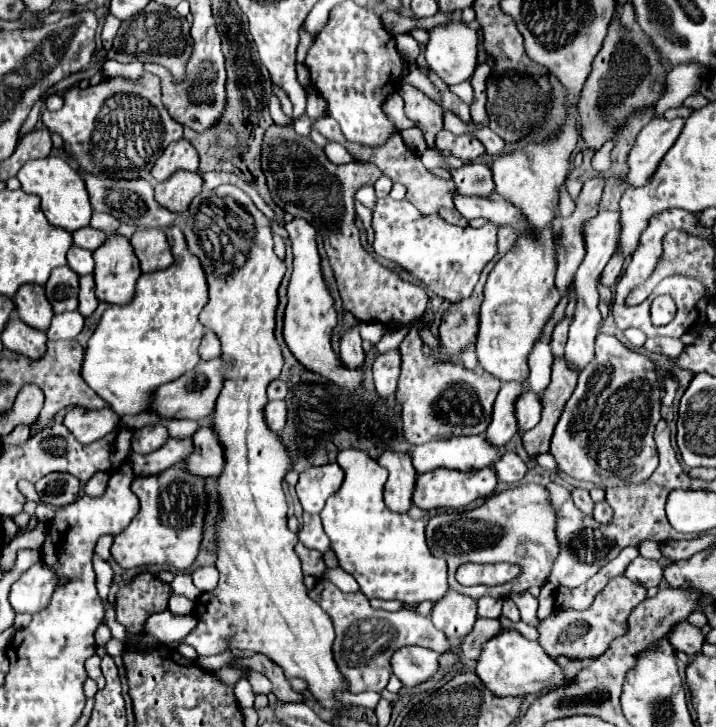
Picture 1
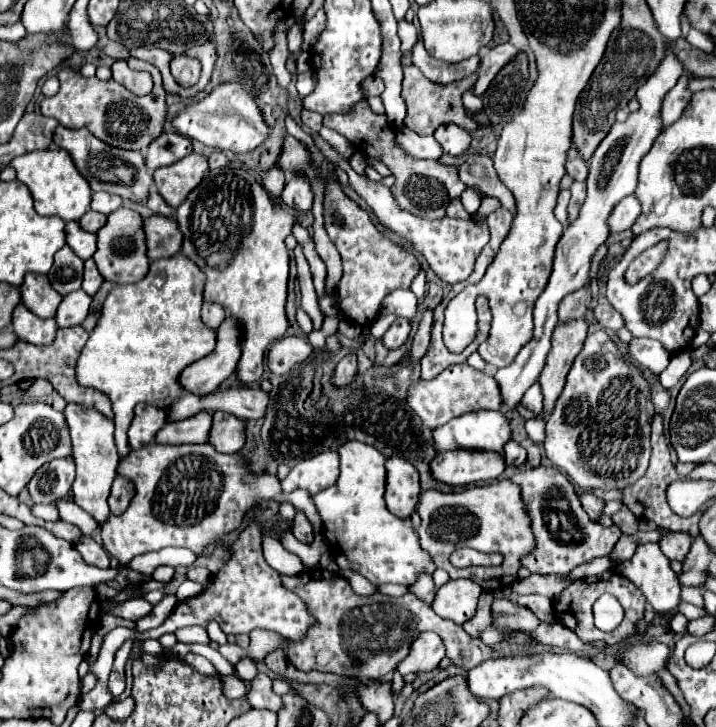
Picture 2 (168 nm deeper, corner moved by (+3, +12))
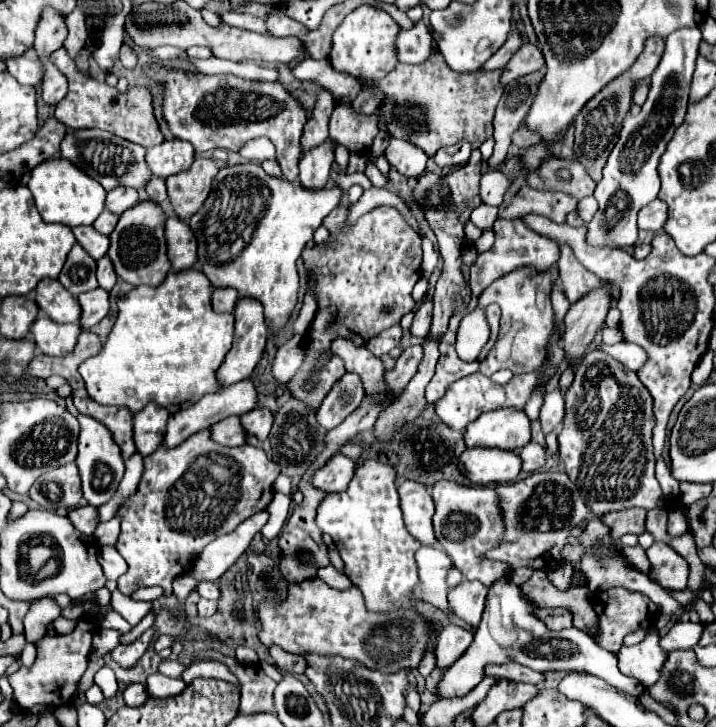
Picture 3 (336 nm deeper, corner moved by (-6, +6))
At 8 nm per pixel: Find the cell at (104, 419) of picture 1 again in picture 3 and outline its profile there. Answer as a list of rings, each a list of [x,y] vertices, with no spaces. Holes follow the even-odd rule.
[[[78,416],[80,422],[80,438],[78,438],[78,458],[76,458],[76,466],[80,470],[80,478],[82,478],[82,492],[84,498],[90,506],[102,506],[106,504],[118,490],[118,484],[124,476],[124,458],[120,452],[120,446],[114,442],[110,430],[90,418],[90,416]]]

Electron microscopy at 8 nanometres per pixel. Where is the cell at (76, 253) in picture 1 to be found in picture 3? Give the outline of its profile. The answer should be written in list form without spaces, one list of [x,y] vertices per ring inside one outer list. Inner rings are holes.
[[[78,226],[72,230],[78,244],[94,258],[100,260],[102,256],[106,256],[108,252],[108,236],[96,232],[92,226]]]

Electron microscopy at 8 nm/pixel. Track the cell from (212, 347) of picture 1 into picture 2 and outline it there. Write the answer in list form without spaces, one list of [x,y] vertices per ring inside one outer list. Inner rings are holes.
[[[203,302],[203,310],[201,310],[201,316],[203,316],[203,322],[209,326],[209,328],[219,328],[219,324],[223,322],[225,318],[225,308],[221,308],[221,304],[209,304],[209,302]]]

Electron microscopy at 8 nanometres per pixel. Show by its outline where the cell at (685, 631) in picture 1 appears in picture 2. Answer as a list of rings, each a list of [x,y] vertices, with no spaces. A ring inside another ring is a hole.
[[[639,544],[631,560],[617,566],[621,576],[627,576],[647,598],[657,612],[667,612],[679,604],[679,576],[671,568],[671,560],[661,552],[659,544]]]

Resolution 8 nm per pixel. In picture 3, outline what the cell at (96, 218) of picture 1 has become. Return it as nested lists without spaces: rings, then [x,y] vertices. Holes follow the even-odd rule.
[[[116,186],[106,196],[106,210],[110,210],[110,212],[114,212],[114,214],[120,216],[124,210],[136,206],[138,200],[140,198],[138,198],[138,192],[136,190],[130,190],[126,186]]]

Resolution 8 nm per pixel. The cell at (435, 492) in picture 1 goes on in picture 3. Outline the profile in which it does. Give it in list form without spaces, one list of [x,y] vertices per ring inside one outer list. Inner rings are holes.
[[[468,448],[458,458],[462,474],[474,484],[512,482],[520,474],[522,460],[516,452]]]

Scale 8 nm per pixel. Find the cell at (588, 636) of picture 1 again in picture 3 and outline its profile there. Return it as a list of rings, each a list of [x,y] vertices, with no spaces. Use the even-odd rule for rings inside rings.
[[[610,588],[610,590],[604,590],[604,592],[596,592],[594,598],[594,610],[598,614],[598,632],[594,636],[594,642],[616,654],[622,646],[622,638],[638,628],[646,628],[652,624],[654,616],[656,616],[656,608],[652,604],[652,600],[646,596],[646,594],[640,594],[640,592],[632,592],[632,590],[624,590],[624,588]]]

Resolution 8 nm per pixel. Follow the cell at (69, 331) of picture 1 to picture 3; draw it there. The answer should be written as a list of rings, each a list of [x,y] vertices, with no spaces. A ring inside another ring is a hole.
[[[102,288],[80,294],[78,302],[82,306],[82,314],[80,314],[80,328],[82,330],[90,330],[94,324],[98,324],[108,314],[108,308],[110,308],[108,292]]]

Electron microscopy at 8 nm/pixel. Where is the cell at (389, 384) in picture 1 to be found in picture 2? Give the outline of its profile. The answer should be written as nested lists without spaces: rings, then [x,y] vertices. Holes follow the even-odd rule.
[[[399,316],[399,318],[391,324],[391,328],[385,332],[383,344],[385,344],[389,350],[399,348],[399,346],[409,338],[409,332],[411,332],[411,322],[409,322],[409,318]]]

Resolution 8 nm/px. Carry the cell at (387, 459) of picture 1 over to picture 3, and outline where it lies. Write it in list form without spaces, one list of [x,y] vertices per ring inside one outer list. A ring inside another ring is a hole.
[[[404,480],[398,486],[398,494],[400,494],[400,508],[408,532],[414,538],[418,538],[422,544],[436,544],[432,532],[434,502],[426,486],[416,480]]]

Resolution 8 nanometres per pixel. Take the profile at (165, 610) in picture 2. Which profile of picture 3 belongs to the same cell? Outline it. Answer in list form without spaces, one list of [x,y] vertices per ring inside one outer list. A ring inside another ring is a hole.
[[[148,628],[136,642],[132,642],[128,646],[116,646],[112,650],[112,658],[126,670],[134,668],[138,664],[138,660],[144,656],[144,652],[148,650],[152,636],[154,636],[154,628]]]

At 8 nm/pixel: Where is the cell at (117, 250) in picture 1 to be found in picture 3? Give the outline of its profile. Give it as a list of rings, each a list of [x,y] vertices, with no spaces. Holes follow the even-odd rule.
[[[140,202],[134,208],[120,214],[120,220],[110,234],[110,250],[108,258],[114,264],[114,272],[128,284],[140,286],[158,286],[162,284],[166,272],[170,270],[170,262],[166,258],[166,242],[164,242],[164,222],[166,216],[156,202]]]

